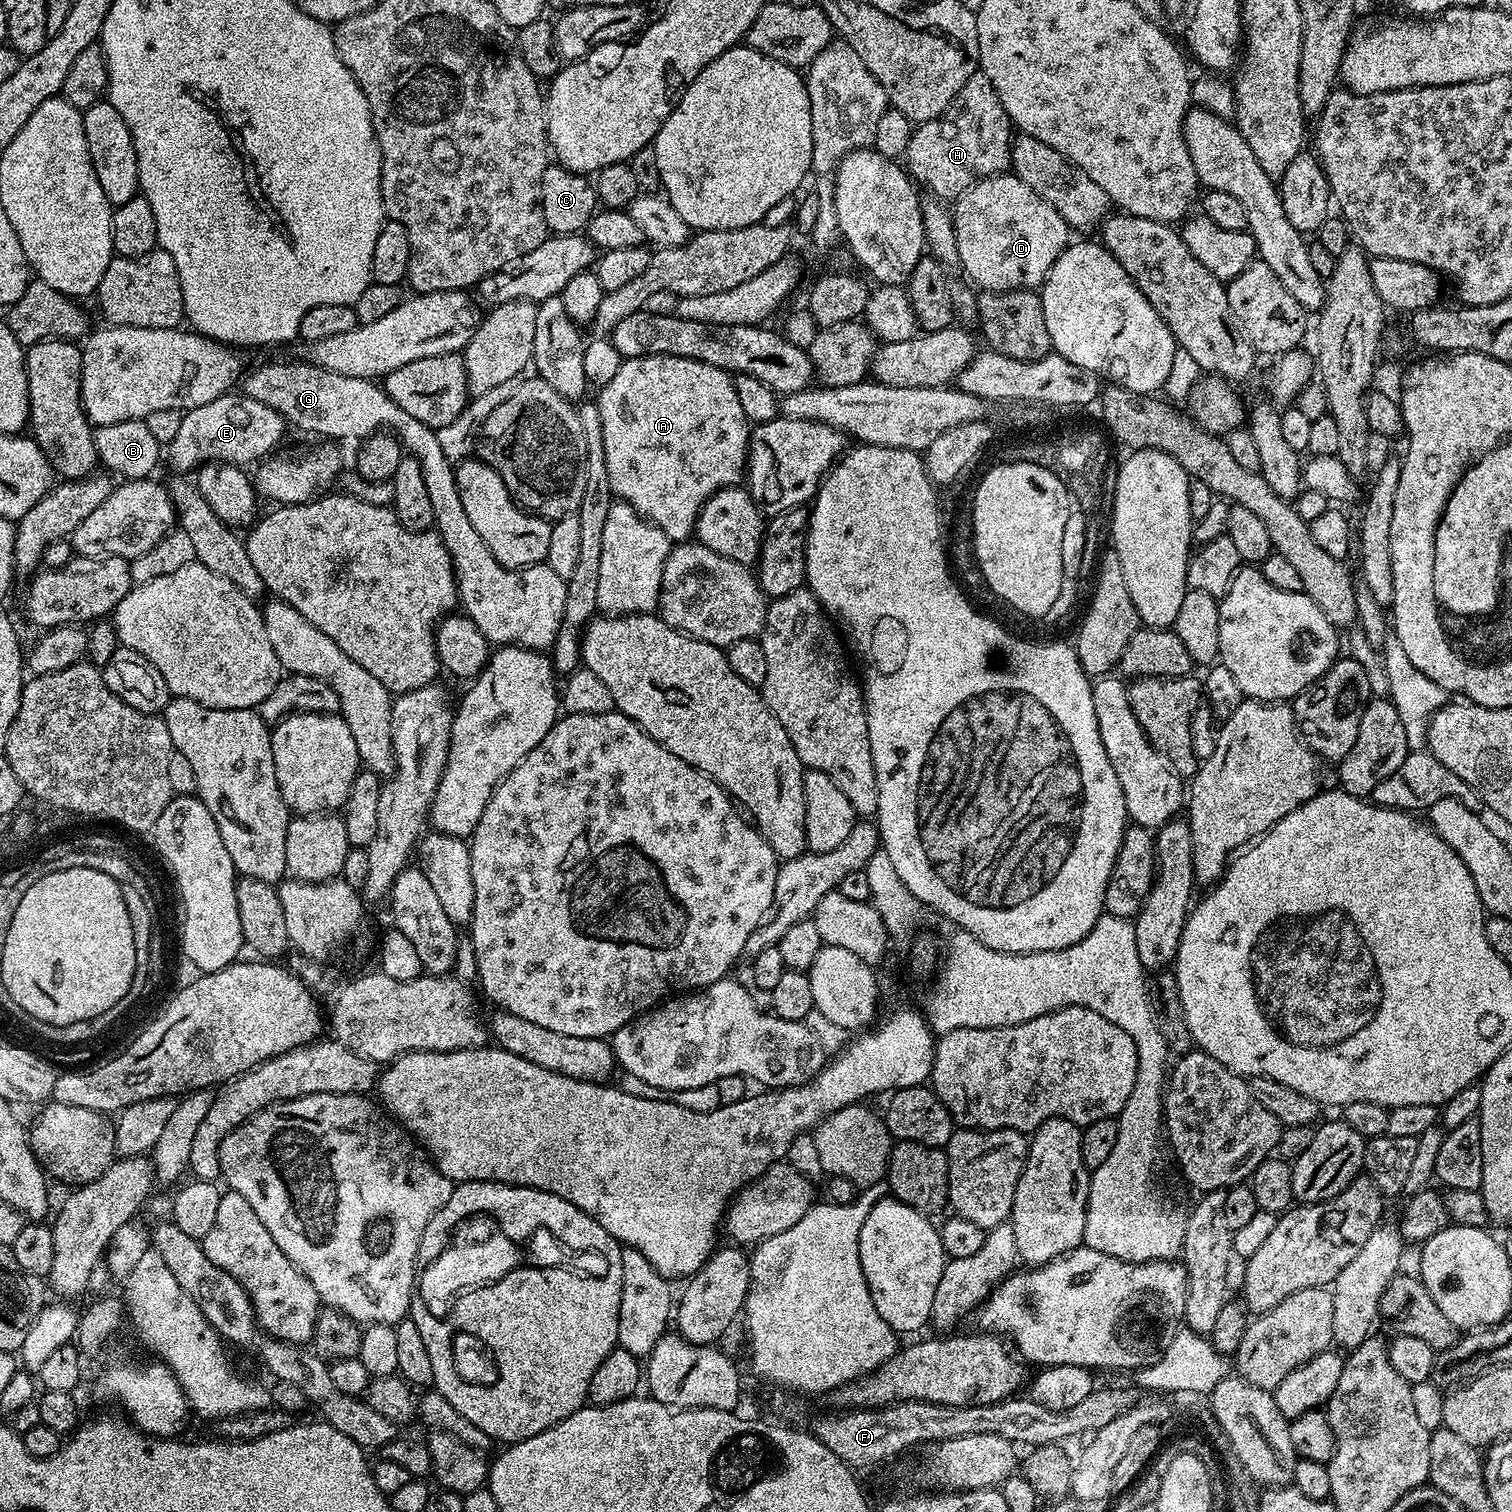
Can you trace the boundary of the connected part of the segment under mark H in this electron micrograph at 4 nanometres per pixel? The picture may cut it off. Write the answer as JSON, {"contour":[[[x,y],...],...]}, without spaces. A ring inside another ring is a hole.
{"contour":[[[977,70],[966,82],[966,86],[962,86],[959,94],[952,99],[948,111],[944,112],[939,120],[927,120],[925,124],[915,125],[906,153],[906,168],[913,181],[920,186],[925,184],[935,199],[952,202],[960,193],[975,186],[977,180],[986,176],[998,176],[1011,169],[1013,139],[1014,125],[998,98],[998,90],[994,90],[990,78],[986,78],[983,72]]]}

